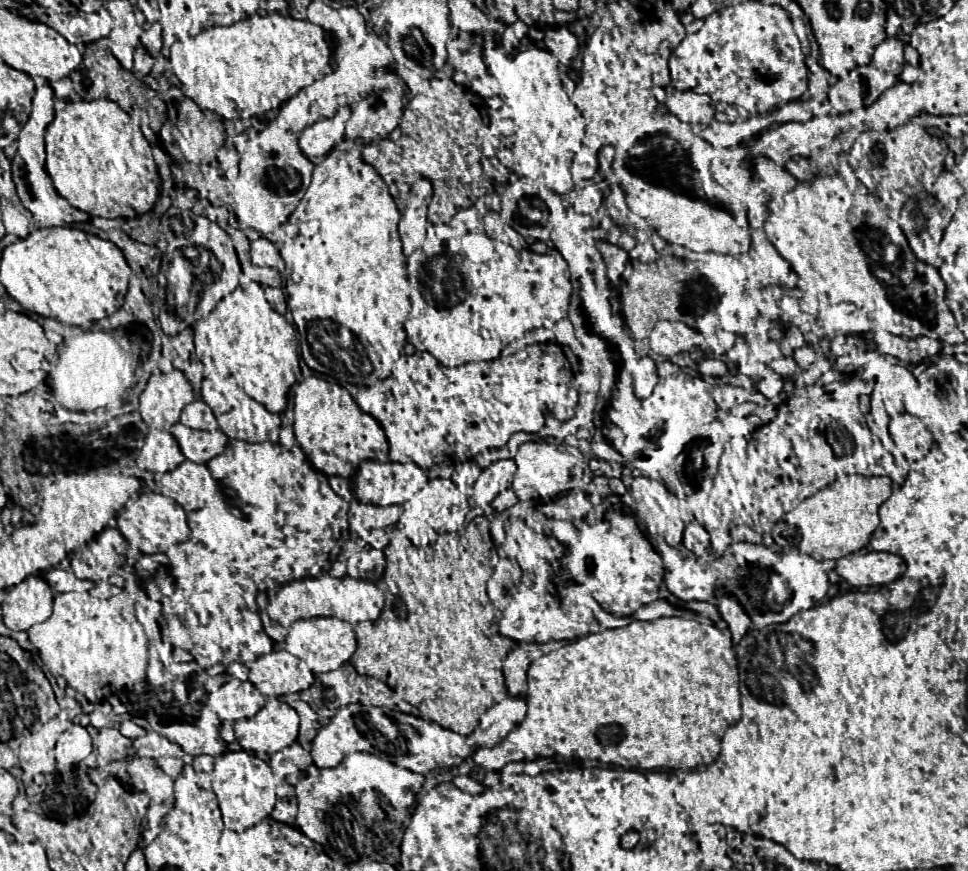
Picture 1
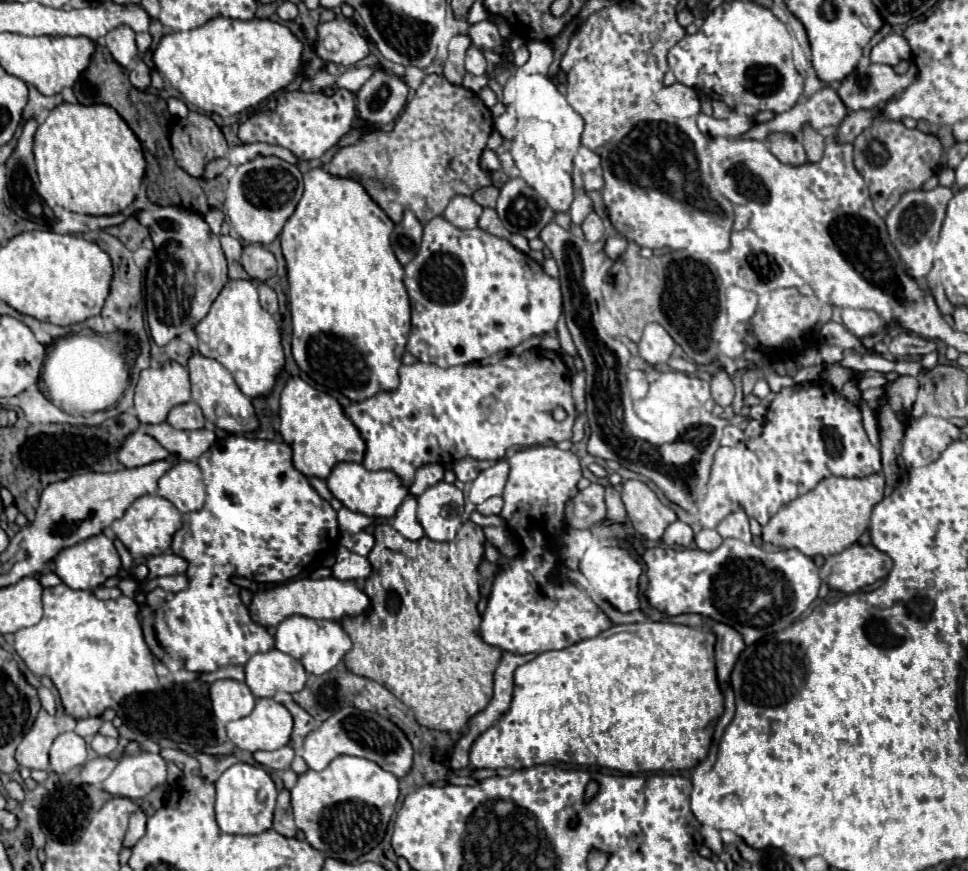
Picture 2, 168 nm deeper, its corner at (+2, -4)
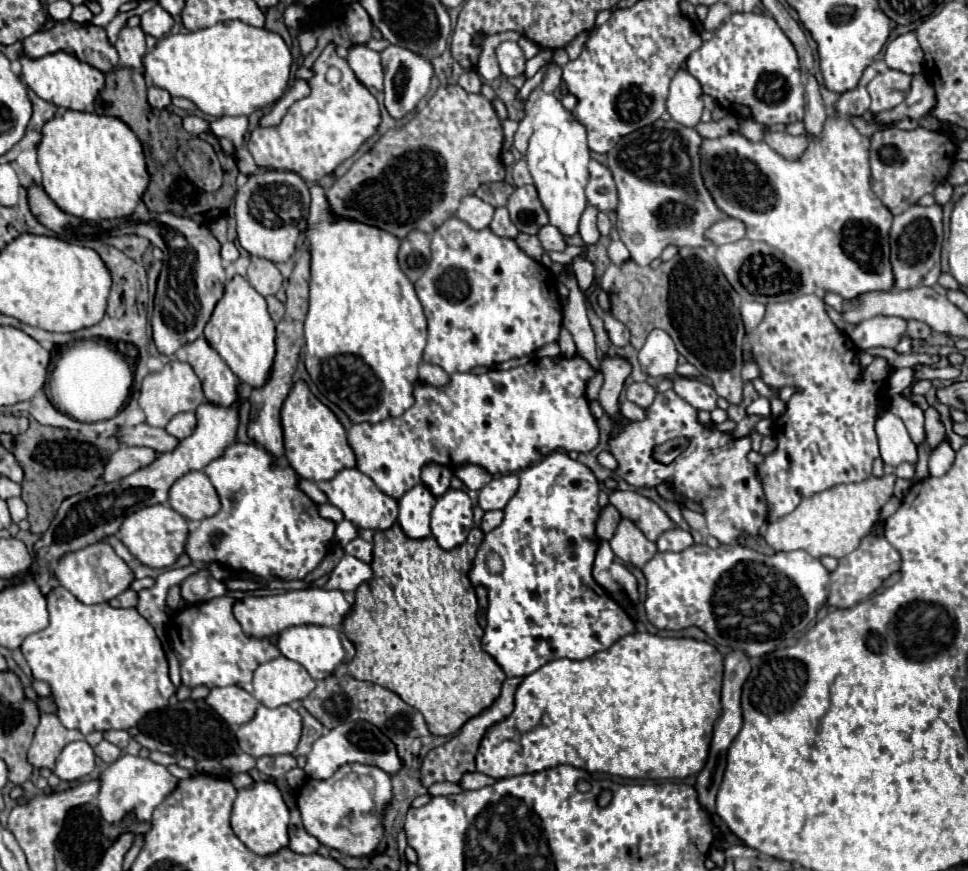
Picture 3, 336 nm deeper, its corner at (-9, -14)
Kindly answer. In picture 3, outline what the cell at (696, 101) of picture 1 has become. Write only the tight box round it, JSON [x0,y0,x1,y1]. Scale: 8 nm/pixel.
[667,68,703,126]

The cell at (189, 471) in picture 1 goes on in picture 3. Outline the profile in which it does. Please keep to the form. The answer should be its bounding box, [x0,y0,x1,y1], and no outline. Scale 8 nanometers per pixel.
[169,472,219,520]

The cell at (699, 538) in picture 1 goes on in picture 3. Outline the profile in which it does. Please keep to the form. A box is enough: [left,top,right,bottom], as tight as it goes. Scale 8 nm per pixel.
[655,528,693,552]

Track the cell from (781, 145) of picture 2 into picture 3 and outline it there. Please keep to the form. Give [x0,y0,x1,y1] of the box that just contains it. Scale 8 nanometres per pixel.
[763,130,807,160]

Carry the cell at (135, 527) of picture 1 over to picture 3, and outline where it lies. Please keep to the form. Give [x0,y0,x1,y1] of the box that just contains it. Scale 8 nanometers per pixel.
[117,504,189,568]

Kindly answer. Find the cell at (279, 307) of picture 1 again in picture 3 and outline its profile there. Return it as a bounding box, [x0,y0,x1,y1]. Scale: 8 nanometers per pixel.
[265,296,285,322]

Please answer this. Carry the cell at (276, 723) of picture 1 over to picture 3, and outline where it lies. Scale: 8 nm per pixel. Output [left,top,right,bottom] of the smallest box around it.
[235,706,301,758]

